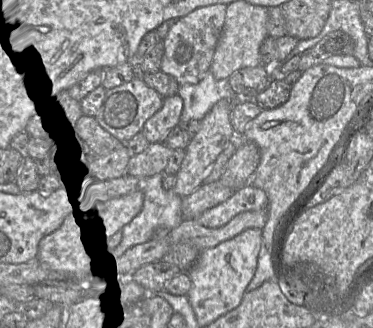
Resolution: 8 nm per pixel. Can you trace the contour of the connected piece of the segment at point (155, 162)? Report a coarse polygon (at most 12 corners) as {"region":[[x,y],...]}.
{"region":[[150,143],[130,157],[127,174],[145,179],[163,173],[173,152]]}

